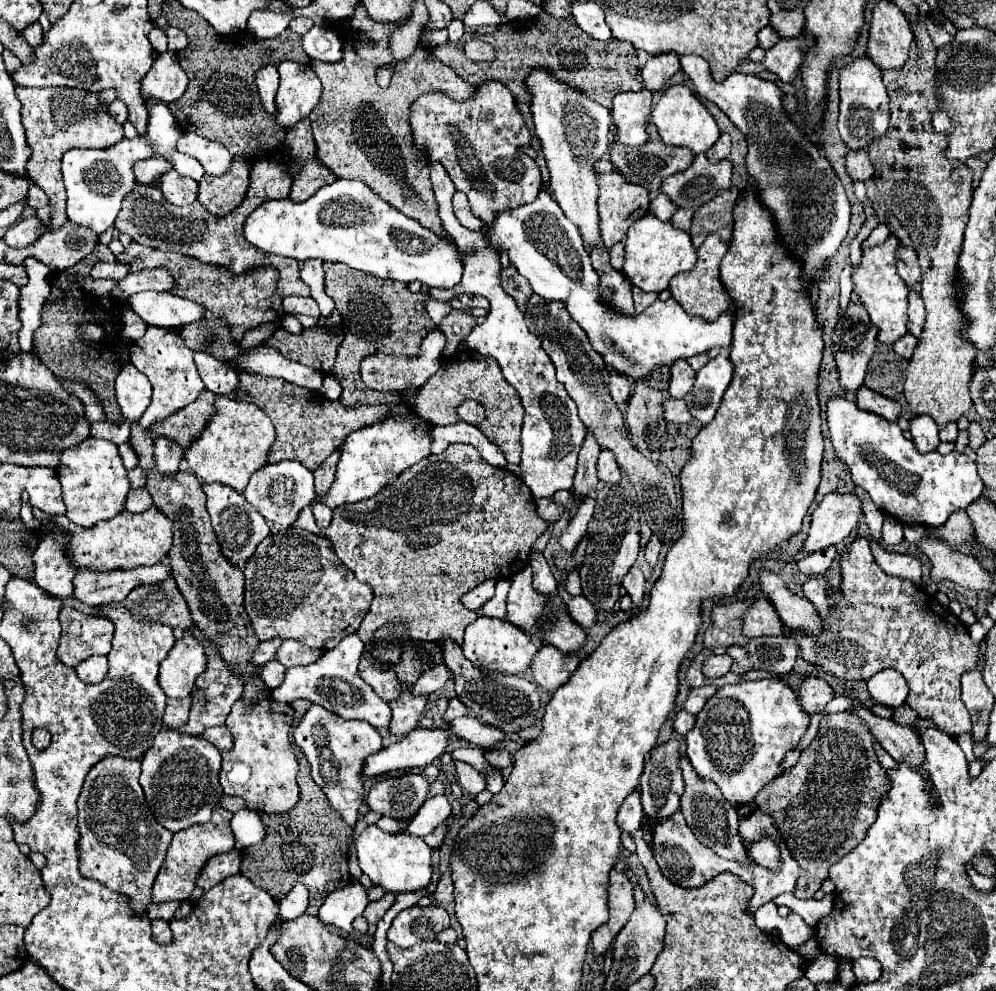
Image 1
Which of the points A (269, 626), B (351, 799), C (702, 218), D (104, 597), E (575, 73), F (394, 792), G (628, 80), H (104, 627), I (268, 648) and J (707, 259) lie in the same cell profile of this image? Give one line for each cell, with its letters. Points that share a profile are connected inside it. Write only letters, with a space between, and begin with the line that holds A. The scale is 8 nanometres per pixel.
A
B
C
D
E G
F
H
I
J

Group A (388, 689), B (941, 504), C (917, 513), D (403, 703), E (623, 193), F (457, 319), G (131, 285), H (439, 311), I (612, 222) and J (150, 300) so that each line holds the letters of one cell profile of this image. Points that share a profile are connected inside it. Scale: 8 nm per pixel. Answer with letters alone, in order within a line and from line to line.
A
B C
D
E I
F
G
H
J

